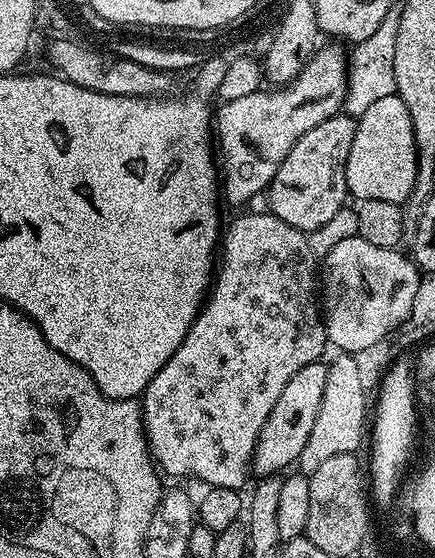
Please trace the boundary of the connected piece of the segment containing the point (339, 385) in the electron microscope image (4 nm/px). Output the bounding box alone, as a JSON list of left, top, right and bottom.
[299,354,366,473]

